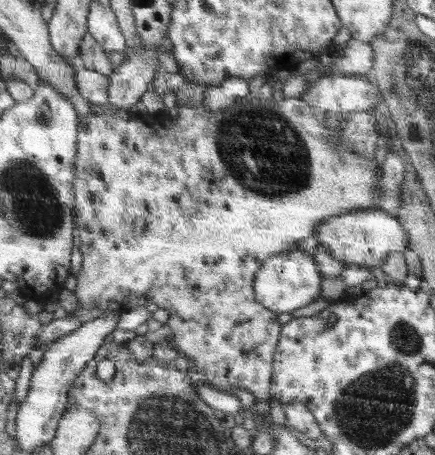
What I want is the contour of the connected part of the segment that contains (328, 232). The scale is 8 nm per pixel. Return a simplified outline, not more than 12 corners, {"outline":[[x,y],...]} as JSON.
{"outline":[[356,210],[318,225],[334,259],[380,266],[409,249],[398,218]]}

